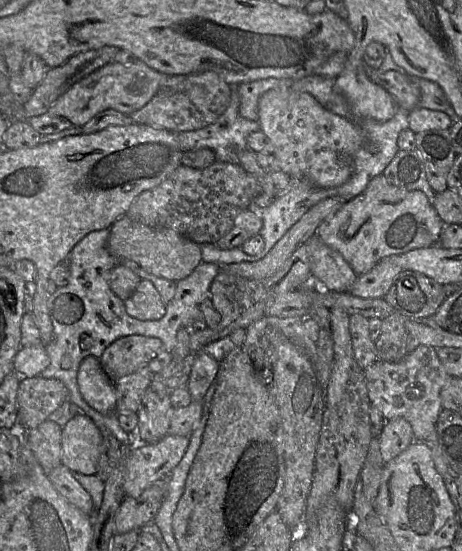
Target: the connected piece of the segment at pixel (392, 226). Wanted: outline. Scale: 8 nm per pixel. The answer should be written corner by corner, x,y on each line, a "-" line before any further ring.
379,175
369,181
363,192
324,219
317,228
316,237
339,252
360,276
384,258
437,244
444,227
423,192
396,187

